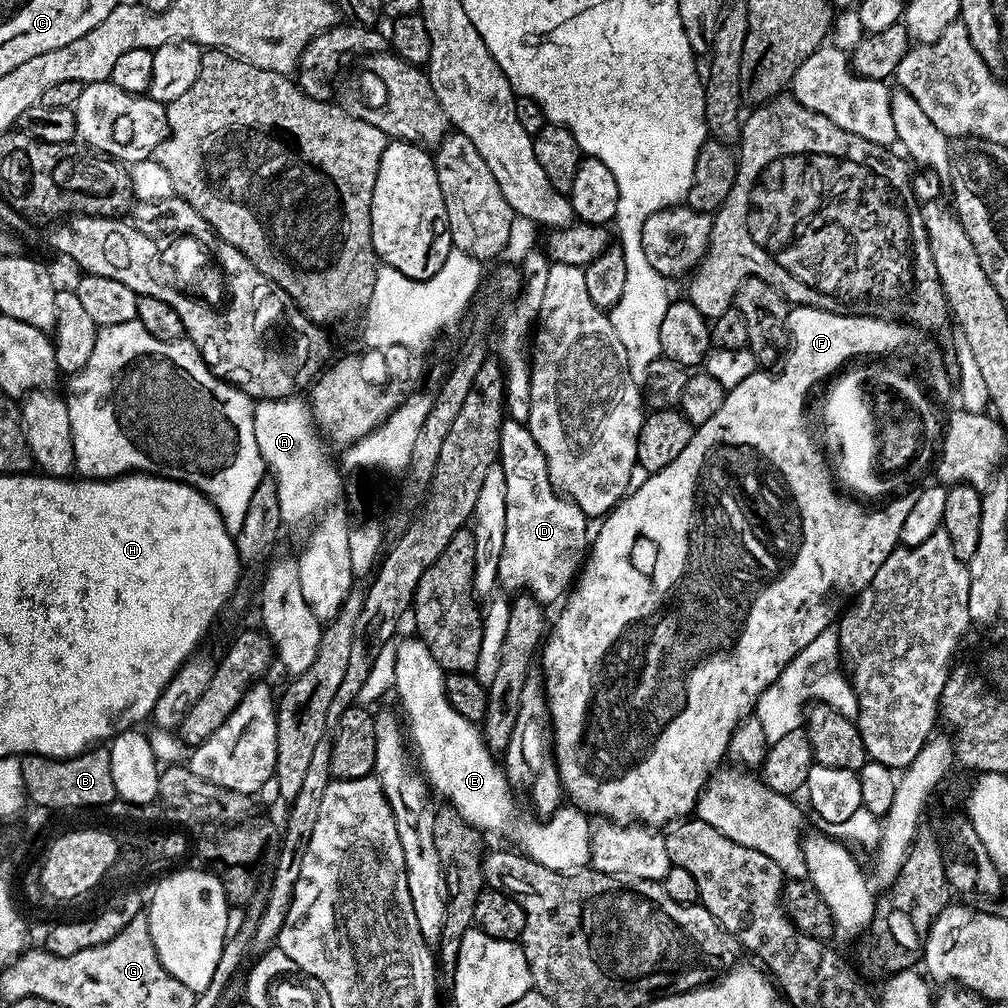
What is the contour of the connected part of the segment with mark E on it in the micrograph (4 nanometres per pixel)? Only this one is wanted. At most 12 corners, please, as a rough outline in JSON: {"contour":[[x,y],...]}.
{"contour":[[419,638],[395,649],[394,692],[427,783],[528,859],[587,869],[589,817],[510,817],[514,790],[481,729],[450,706]]}

